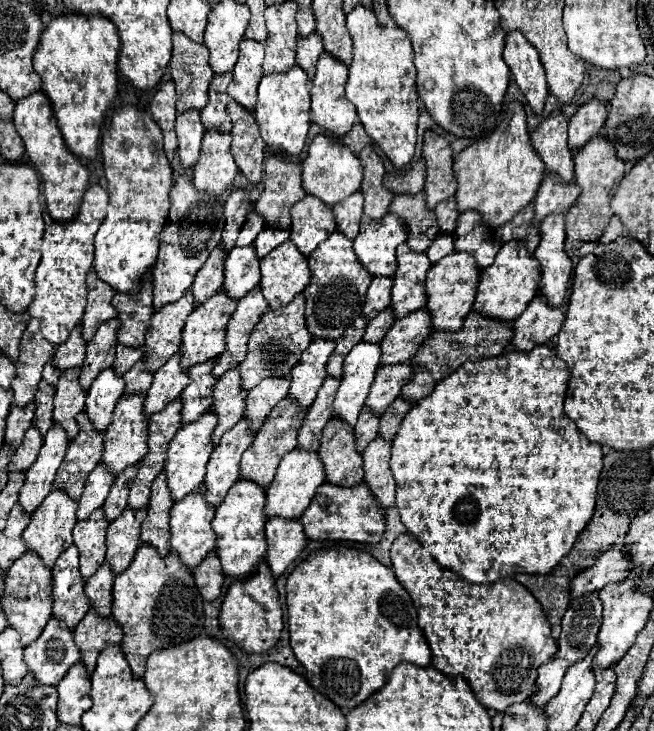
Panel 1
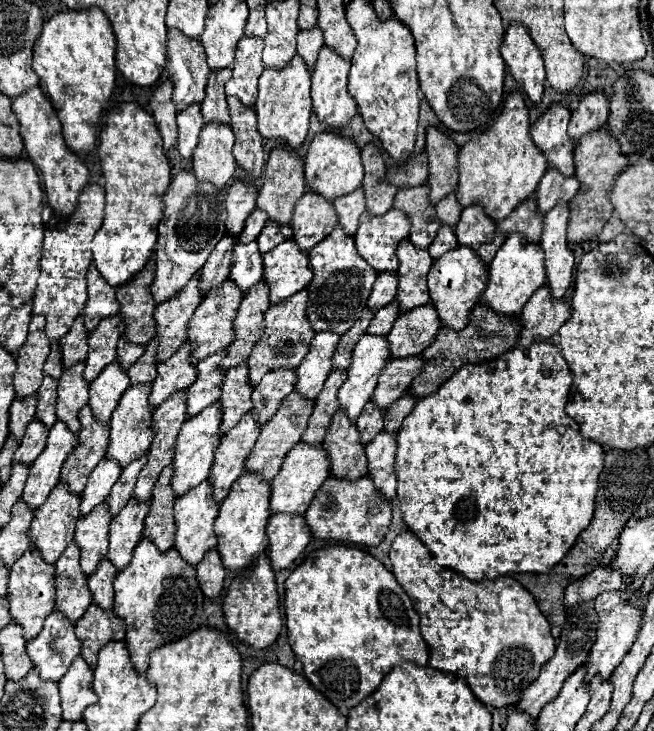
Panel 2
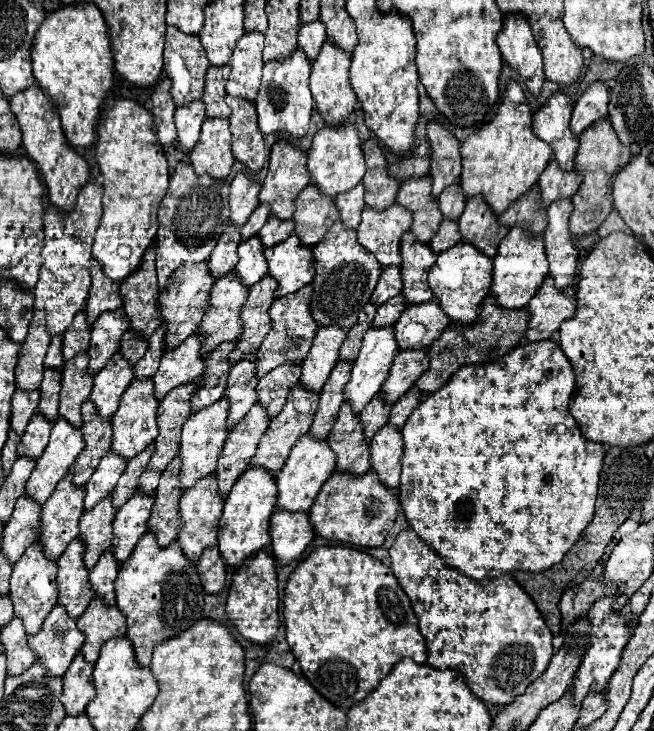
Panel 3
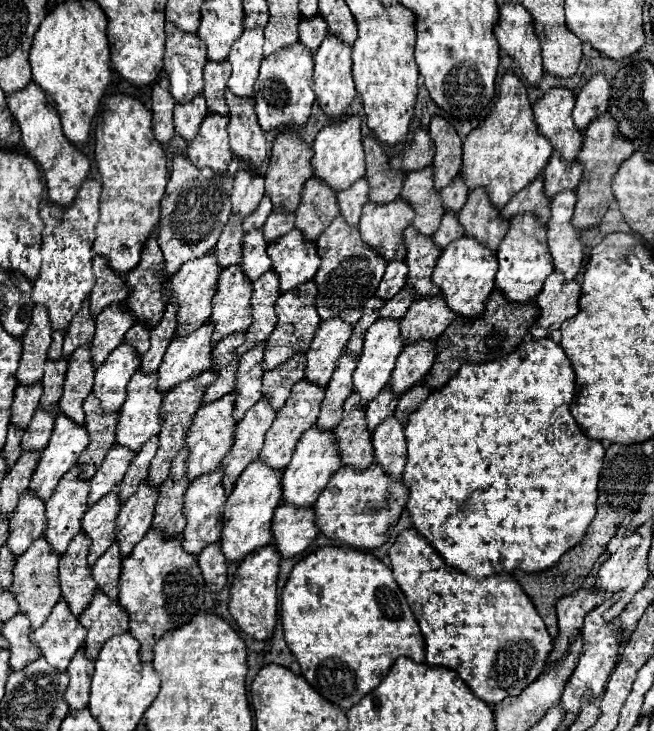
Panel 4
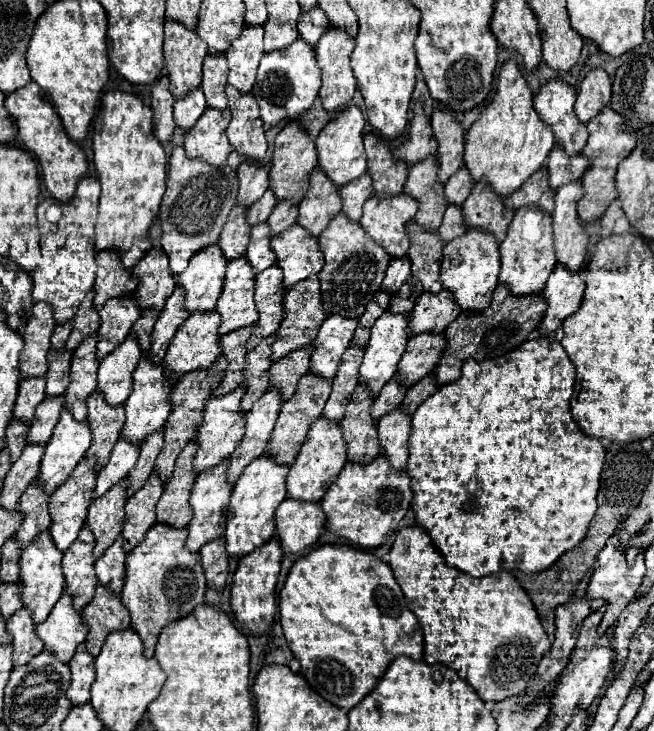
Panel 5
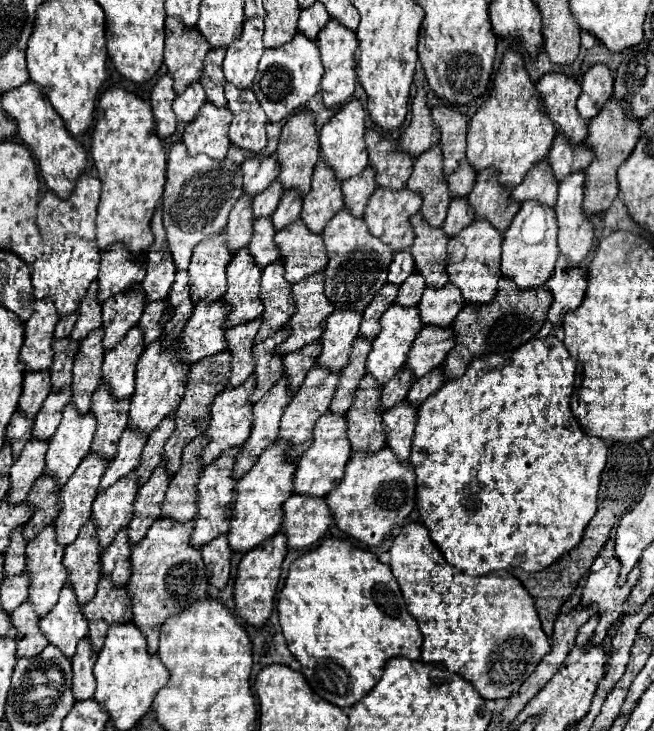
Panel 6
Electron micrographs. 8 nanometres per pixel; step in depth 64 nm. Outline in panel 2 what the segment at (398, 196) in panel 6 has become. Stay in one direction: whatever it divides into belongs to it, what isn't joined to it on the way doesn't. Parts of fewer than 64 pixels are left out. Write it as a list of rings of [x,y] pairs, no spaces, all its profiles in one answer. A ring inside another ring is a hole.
[[[388,210],[382,216],[364,212],[358,232],[354,234],[356,248],[378,272],[398,270],[396,248],[410,232],[410,218],[402,210]]]

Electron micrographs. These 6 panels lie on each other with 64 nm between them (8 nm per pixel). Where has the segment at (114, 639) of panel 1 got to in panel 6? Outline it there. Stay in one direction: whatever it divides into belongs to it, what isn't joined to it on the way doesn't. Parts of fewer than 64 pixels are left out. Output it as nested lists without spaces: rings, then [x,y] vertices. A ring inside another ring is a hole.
[[[110,576],[102,578],[98,584],[96,596],[82,606],[82,614],[86,616],[86,620],[90,624],[88,636],[92,640],[94,650],[98,652],[104,646],[106,632],[112,624],[132,620],[128,586],[112,584]]]

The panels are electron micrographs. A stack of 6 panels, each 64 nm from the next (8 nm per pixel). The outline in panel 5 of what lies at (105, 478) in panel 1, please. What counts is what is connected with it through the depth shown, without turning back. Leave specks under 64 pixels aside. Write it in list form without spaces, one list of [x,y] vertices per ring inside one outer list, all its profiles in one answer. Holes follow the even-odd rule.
[[[118,440],[116,442],[108,464],[98,472],[94,498],[100,498],[116,482],[120,482],[122,478],[128,476],[130,468],[134,468],[134,464],[138,460],[138,448],[140,448],[140,444],[134,444],[134,442],[128,442],[128,440]]]

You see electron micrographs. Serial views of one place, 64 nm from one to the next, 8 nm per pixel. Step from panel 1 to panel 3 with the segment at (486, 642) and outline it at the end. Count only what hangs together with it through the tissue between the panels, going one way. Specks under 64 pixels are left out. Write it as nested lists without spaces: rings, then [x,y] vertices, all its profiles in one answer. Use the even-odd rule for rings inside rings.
[[[414,530],[398,534],[390,560],[394,576],[418,616],[428,646],[428,666],[460,672],[470,690],[494,706],[512,702],[548,668],[552,634],[532,598],[510,574],[476,582],[448,568]]]

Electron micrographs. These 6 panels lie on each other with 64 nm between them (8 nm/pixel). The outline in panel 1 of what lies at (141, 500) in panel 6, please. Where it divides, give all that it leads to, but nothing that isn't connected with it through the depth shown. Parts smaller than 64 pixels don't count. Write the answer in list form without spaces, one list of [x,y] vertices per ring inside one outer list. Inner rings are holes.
[[[146,506],[132,510],[124,508],[124,512],[110,522],[106,534],[106,562],[112,566],[114,574],[120,574],[126,566],[130,566],[138,546],[140,546],[140,524],[146,518]]]

